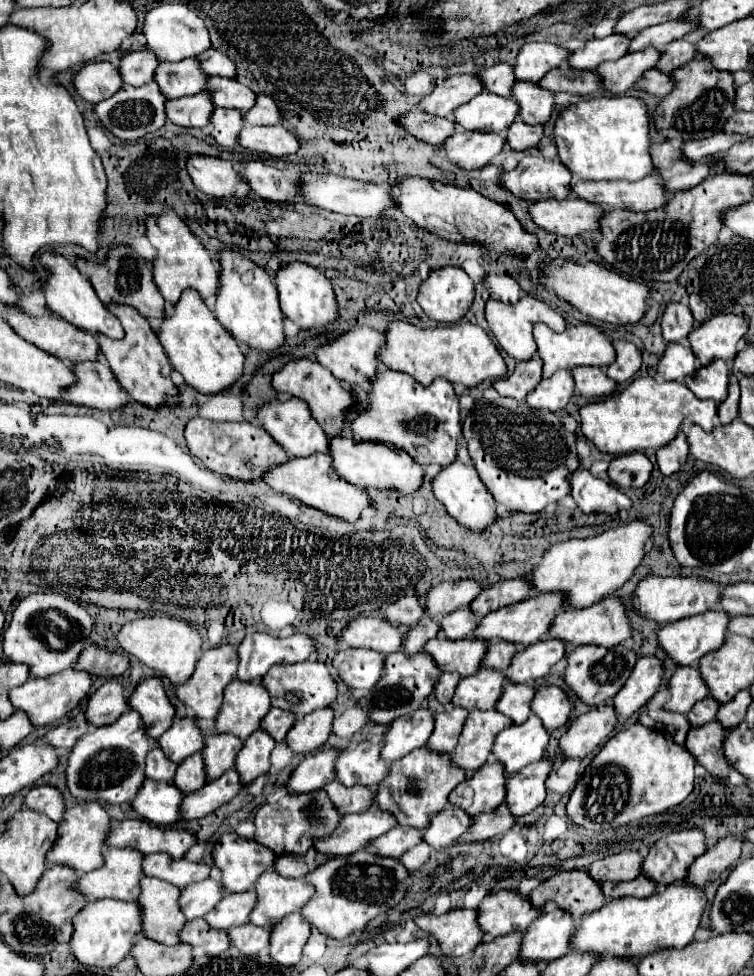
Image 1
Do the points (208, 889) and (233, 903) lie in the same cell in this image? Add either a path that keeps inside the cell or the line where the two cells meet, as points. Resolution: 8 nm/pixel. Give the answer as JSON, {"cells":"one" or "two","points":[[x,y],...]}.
{"cells":"two","points":[[204,917],[211,910],[215,909],[215,906],[227,895],[228,891]]}

